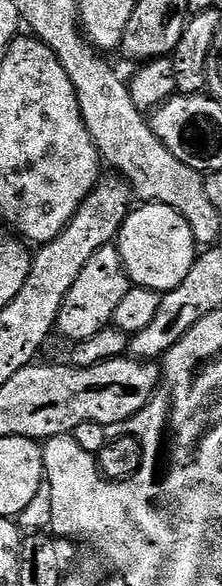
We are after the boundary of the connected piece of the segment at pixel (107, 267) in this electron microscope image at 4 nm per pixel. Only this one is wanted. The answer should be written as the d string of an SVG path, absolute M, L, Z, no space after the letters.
M116 244L97 249L91 259L87 259L87 267L75 279L71 291L67 291L67 299L59 311L56 332L62 333L69 343L91 339L104 329L110 328L115 307L123 300L123 295L131 288L129 275L123 265Z

